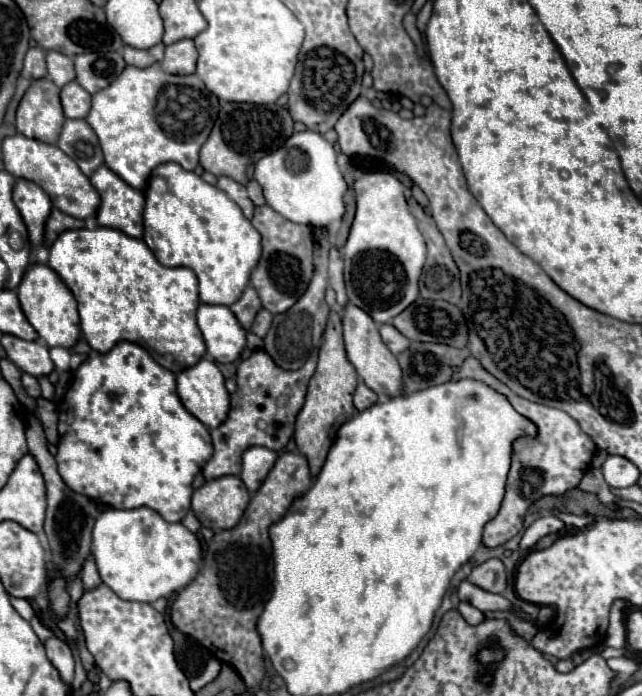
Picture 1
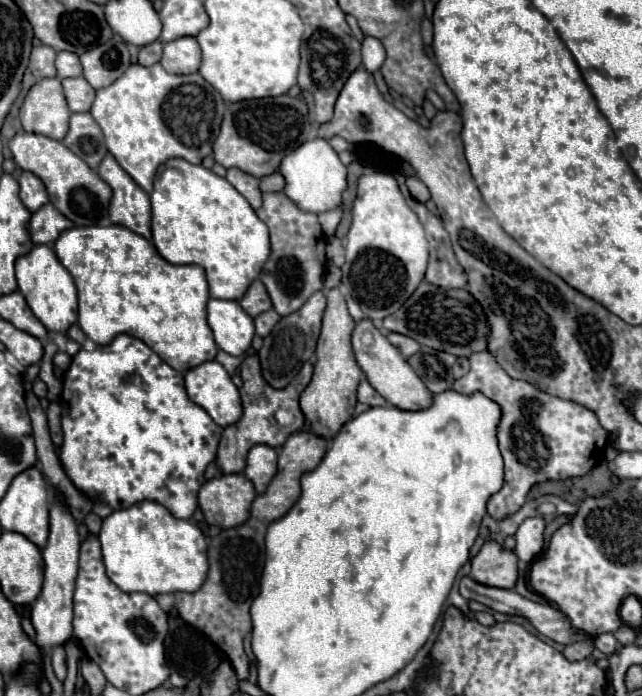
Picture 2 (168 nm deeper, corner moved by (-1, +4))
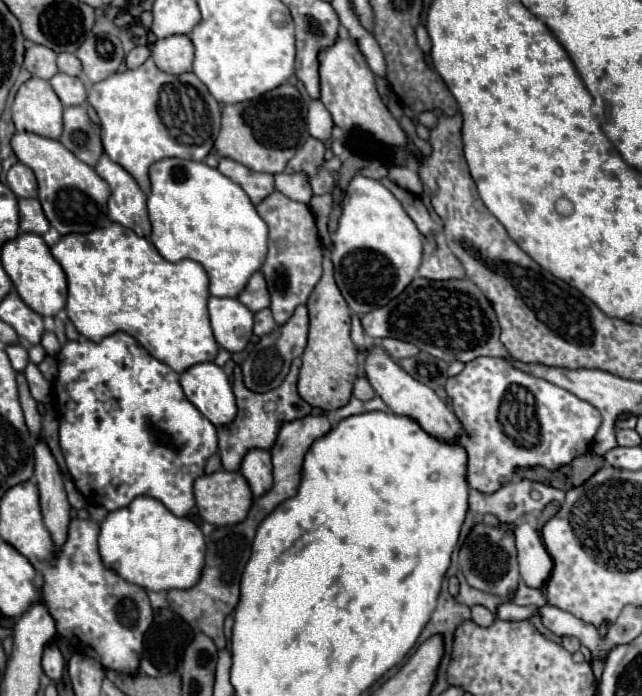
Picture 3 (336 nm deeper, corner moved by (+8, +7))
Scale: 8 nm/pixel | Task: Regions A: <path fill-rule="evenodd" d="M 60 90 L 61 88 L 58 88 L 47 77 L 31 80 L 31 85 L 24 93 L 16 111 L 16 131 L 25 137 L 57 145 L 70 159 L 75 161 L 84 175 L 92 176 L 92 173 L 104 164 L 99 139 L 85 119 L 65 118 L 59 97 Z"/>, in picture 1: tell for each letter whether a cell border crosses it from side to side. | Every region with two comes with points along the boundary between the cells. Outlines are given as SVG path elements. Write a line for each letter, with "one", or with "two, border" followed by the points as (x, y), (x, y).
A: two, border (65, 118), (60, 131), (55, 144)

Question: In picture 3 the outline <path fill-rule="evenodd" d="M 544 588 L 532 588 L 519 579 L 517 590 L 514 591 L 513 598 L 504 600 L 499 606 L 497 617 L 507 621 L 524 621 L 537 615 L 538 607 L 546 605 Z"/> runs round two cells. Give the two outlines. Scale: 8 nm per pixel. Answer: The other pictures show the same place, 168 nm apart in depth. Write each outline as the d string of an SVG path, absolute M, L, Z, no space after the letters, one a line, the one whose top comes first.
M519 579L517 590L514 591L513 598L510 600L513 604L522 607L535 605L540 608L547 603L544 588L532 588L521 579Z
M504 600L499 606L497 617L507 621L524 621L531 617L531 615L537 615L538 607L533 606L517 606L513 604L511 600Z

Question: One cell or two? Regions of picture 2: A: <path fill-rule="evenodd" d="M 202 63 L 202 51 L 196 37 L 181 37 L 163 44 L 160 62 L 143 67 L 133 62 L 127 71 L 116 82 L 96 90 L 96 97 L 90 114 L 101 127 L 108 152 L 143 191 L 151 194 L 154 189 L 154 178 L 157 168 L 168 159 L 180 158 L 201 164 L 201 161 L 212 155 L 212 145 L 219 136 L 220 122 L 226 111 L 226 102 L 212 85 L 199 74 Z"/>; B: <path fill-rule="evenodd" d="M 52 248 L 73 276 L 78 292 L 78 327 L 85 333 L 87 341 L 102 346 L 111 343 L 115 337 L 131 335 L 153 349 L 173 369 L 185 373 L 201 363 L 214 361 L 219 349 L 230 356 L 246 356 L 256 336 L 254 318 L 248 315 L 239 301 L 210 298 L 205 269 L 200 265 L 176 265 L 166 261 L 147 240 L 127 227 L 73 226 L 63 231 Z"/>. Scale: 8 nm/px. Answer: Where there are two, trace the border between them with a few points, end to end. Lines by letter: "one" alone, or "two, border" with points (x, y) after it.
A: two, border (160, 61), (160, 64), (166, 70), (174, 74), (198, 72)
B: two, border (210, 298), (206, 303), (206, 319), (213, 338), (220, 348)

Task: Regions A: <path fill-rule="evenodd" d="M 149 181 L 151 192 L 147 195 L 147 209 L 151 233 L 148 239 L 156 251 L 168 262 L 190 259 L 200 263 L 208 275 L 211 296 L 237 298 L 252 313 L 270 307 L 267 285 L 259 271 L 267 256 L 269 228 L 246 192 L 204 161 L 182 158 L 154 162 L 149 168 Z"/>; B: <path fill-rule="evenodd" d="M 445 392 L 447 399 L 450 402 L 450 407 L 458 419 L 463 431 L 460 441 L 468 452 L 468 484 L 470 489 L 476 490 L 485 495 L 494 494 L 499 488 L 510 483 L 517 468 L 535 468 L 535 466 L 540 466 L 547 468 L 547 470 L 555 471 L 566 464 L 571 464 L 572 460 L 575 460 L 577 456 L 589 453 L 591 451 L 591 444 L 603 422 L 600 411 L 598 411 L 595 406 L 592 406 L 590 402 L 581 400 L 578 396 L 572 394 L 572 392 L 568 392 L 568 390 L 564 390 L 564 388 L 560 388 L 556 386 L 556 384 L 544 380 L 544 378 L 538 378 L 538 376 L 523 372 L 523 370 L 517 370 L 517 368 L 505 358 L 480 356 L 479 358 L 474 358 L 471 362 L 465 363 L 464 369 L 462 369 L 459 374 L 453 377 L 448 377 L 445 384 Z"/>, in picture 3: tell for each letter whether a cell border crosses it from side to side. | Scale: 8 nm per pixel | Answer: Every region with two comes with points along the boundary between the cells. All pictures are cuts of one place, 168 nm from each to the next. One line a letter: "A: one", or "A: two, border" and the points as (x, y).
A: two, border (258, 271), (248, 279), (237, 297)
B: one

